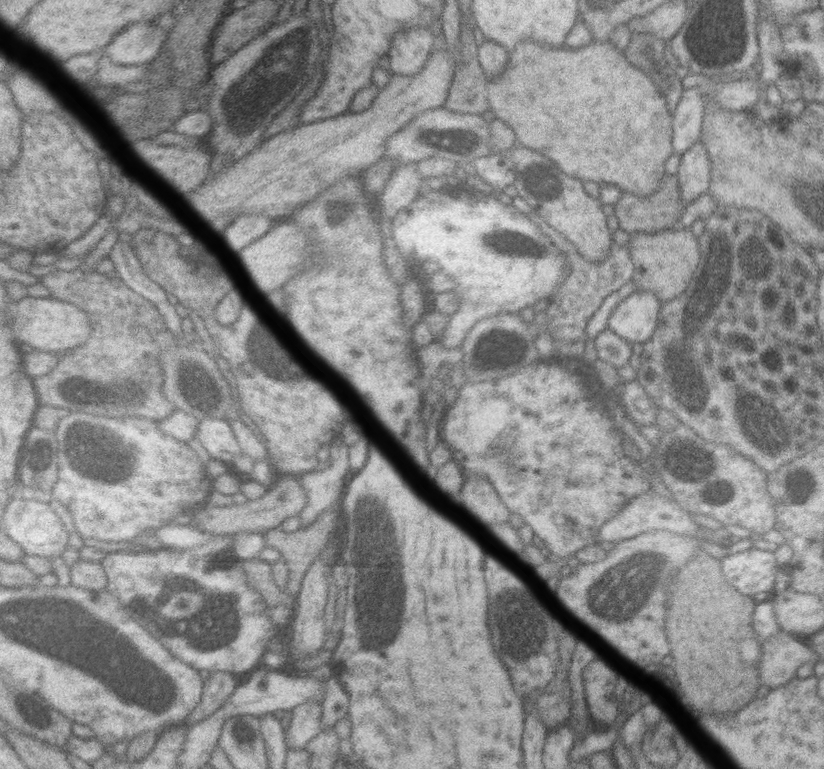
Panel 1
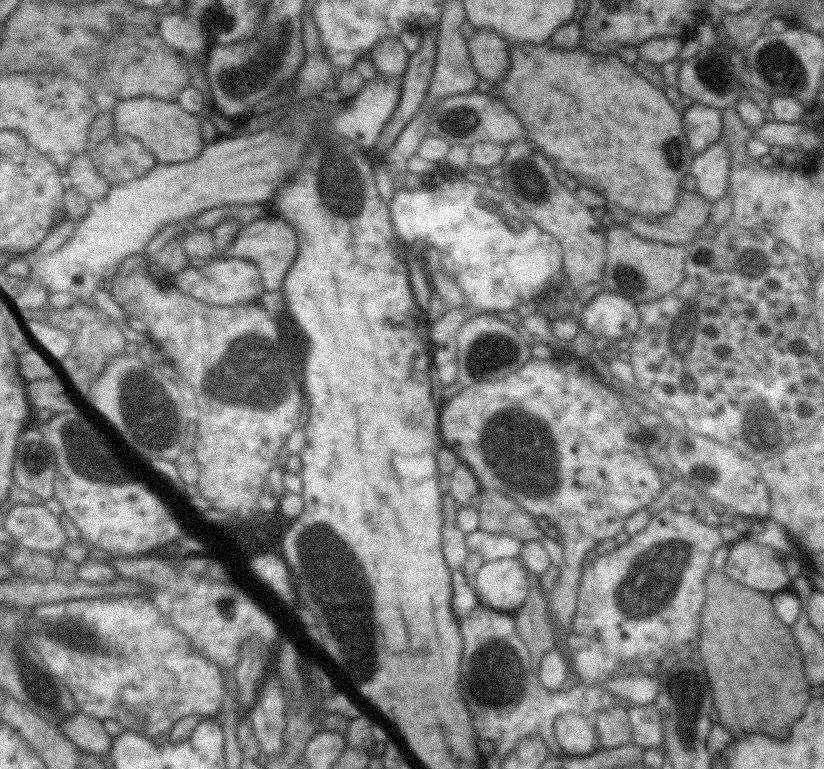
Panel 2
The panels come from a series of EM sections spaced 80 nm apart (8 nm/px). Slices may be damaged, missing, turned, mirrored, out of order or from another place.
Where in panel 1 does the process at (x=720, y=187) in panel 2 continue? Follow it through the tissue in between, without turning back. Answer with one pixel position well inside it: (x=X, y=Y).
(x=693, y=173)

